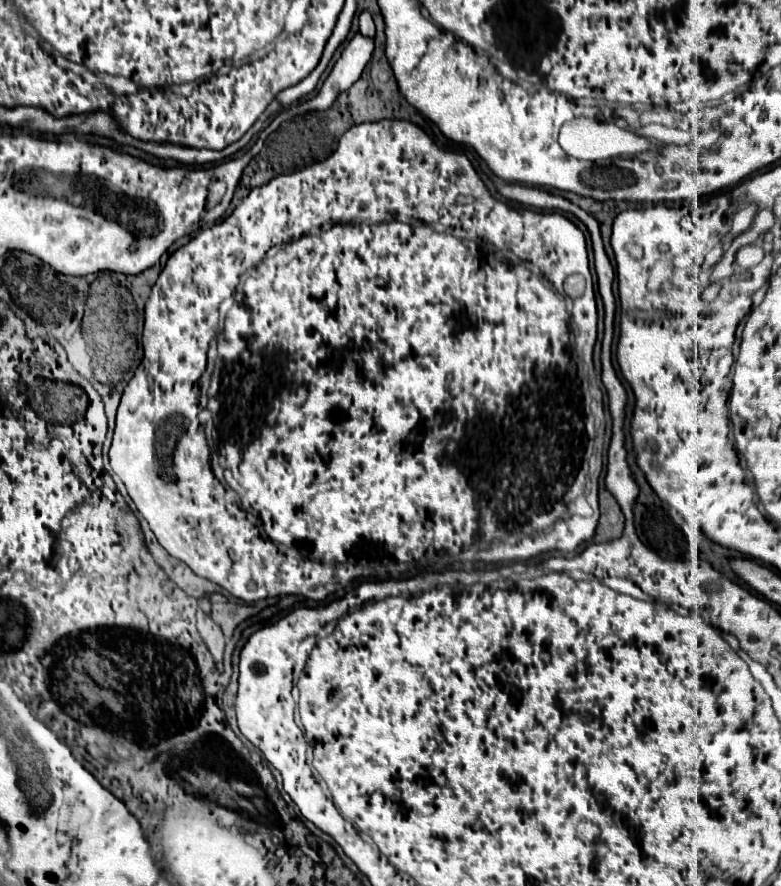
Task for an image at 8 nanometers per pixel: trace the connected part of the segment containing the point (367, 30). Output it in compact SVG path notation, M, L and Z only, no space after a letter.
M363 11L359 15L359 29L361 29L361 33L365 33L369 37L375 37L375 23L373 23L373 17L371 17L369 11Z

